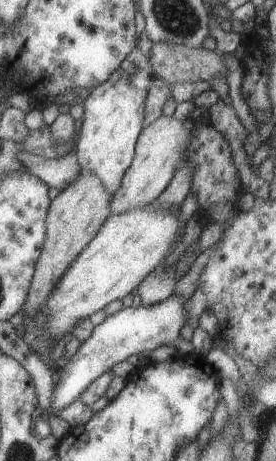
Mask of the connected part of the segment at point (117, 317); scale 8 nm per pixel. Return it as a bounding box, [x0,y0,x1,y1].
[45,294,193,415]

